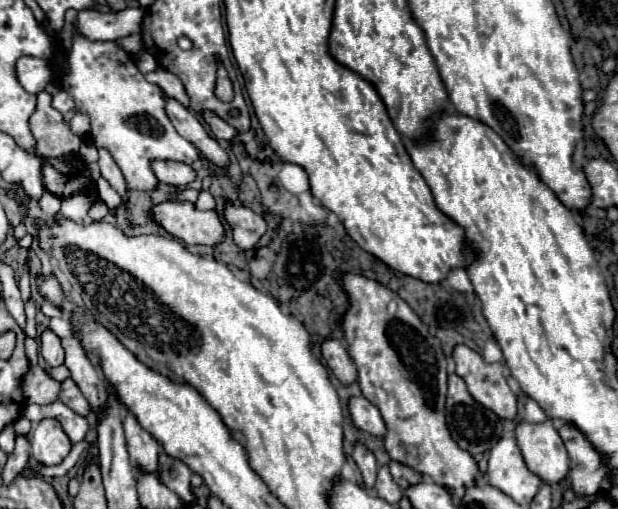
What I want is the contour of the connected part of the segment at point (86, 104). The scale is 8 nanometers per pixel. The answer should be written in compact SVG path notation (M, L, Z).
M73 30L69 52L59 54L57 64L65 62L65 72L59 70L55 84L69 92L75 100L75 110L89 116L89 142L95 148L105 148L121 168L127 186L139 190L139 176L151 176L153 160L175 160L191 164L199 158L199 150L177 134L165 112L163 88L145 80L137 62L117 42L91 42Z

